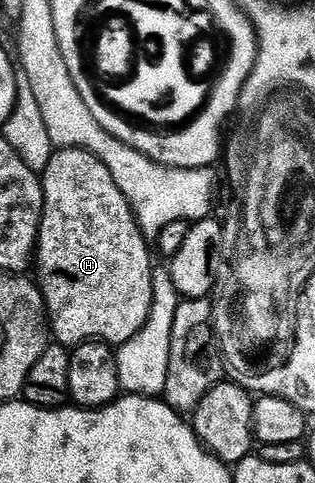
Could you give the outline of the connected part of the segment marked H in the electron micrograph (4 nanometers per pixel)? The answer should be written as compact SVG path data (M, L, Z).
M62 148L53 151L50 162L42 173L42 183L44 186L44 217L40 223L40 238L34 264L37 269L40 267L38 287L44 296L44 304L48 307L50 332L55 343L75 346L85 344L87 340L98 340L113 346L124 344L130 338L134 338L134 334L138 334L138 330L142 330L152 305L152 277L154 275L152 256L148 253L149 241L146 239L144 231L140 229L140 222L136 218L136 213L132 211L132 206L122 194L122 190L118 190L110 170L106 170L106 166L93 152L87 152L84 148Z

